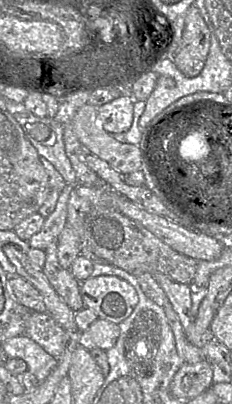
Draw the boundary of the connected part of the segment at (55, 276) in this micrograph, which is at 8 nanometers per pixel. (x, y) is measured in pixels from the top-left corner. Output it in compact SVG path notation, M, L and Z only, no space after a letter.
M58 239L51 243L45 251L45 263L42 269L47 281L60 298L74 311L84 307L80 294L79 282L69 269L64 269L57 257Z

